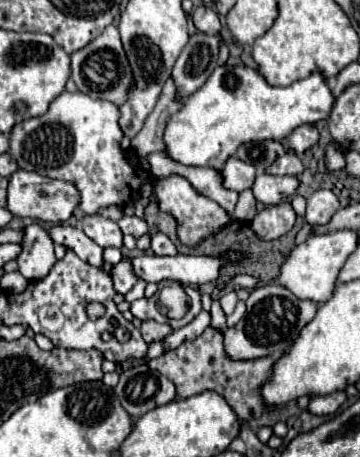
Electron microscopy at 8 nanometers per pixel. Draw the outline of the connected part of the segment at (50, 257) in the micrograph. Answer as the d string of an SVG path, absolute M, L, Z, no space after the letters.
M31 224L25 228L25 238L21 248L23 252L19 254L17 264L19 264L19 272L29 282L45 278L57 262L53 254L53 240L49 238L47 230L39 224Z

